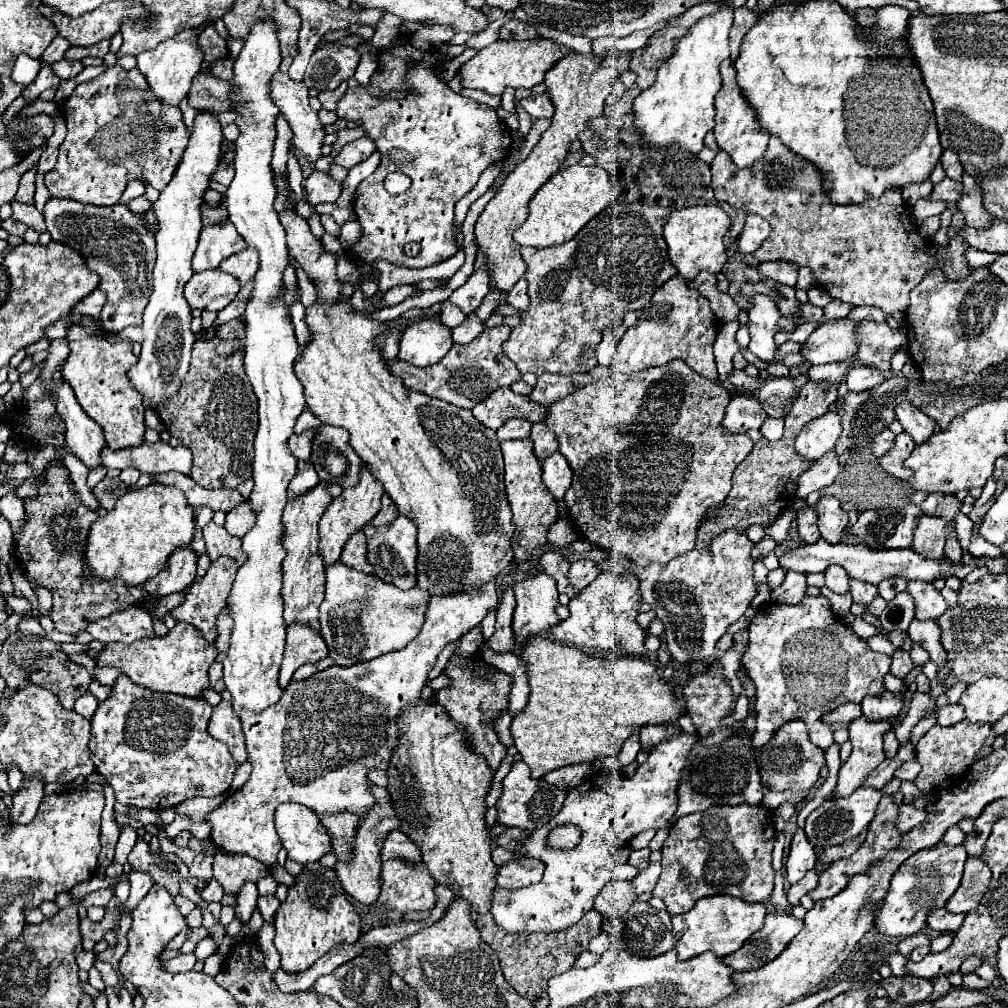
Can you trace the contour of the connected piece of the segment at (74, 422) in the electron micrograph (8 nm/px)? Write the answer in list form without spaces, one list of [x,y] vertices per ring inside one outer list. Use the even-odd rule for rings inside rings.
[[[62,381],[62,385],[54,391],[54,395],[56,395],[56,411],[62,415],[66,423],[68,451],[72,451],[72,455],[76,455],[90,469],[102,467],[100,451],[104,451],[106,447],[104,433],[88,415],[84,415],[68,383]]]

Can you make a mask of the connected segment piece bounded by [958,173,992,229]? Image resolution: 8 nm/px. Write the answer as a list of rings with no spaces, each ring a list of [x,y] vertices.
[[[964,173],[962,175],[962,185],[964,185],[964,195],[958,201],[958,211],[962,211],[962,215],[966,219],[966,225],[976,227],[976,229],[988,227],[990,221],[992,221],[992,215],[982,205],[982,191],[976,187],[974,177]]]

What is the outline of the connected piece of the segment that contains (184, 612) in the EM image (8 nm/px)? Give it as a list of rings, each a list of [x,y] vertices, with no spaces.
[[[220,557],[216,559],[208,573],[204,575],[204,579],[200,583],[194,583],[188,587],[186,591],[186,601],[176,607],[172,611],[172,617],[178,619],[178,621],[184,621],[184,623],[190,623],[194,625],[196,629],[202,631],[204,639],[208,643],[214,643],[216,637],[218,637],[218,627],[216,627],[216,617],[220,615],[220,611],[224,609],[224,605],[228,603],[228,595],[230,595],[230,589],[232,589],[232,583],[234,583],[234,577],[236,577],[236,571],[238,571],[238,563],[230,557]]]

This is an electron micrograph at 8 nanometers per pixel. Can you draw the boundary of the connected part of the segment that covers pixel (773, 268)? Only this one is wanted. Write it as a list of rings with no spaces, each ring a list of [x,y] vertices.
[[[766,261],[766,263],[760,263],[758,271],[768,279],[776,279],[778,283],[784,283],[790,287],[796,285],[798,265],[794,265],[790,261]]]

